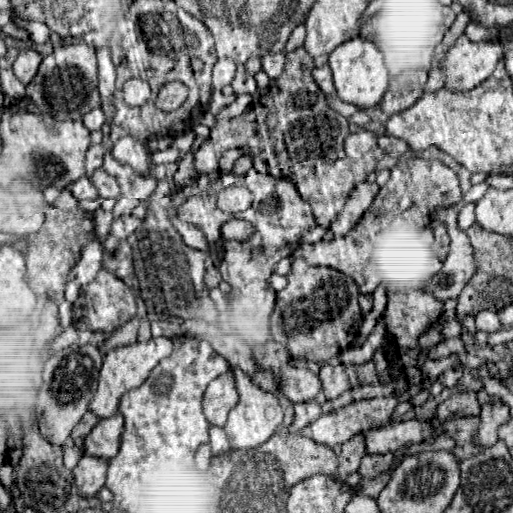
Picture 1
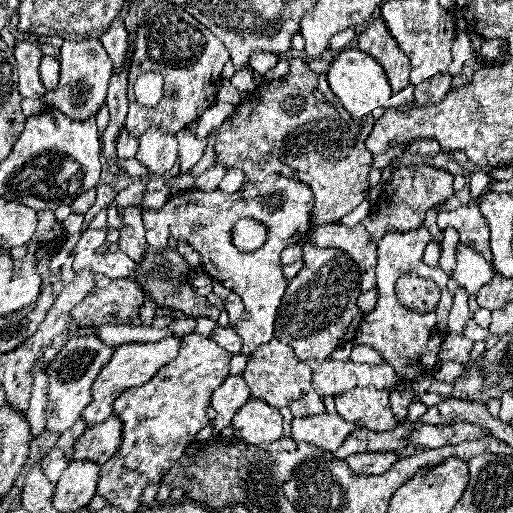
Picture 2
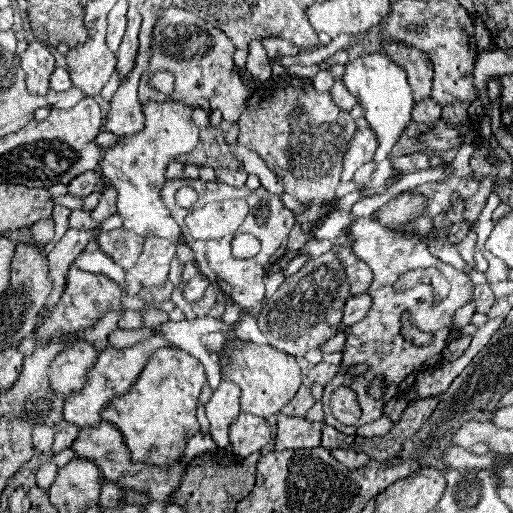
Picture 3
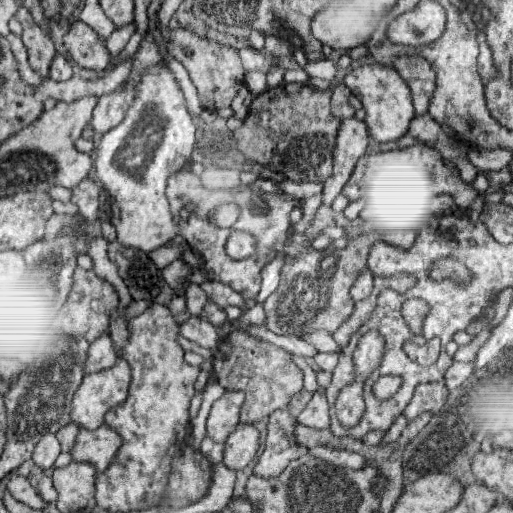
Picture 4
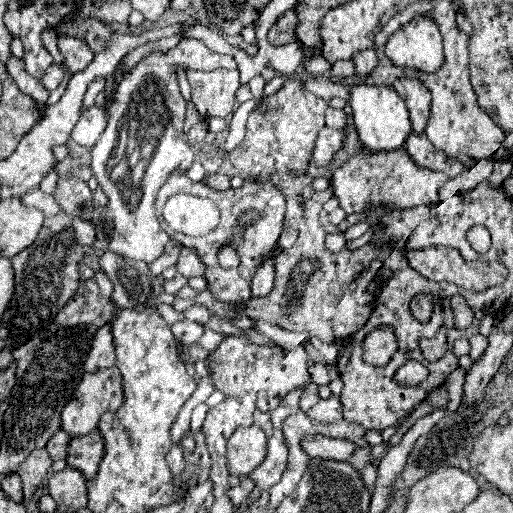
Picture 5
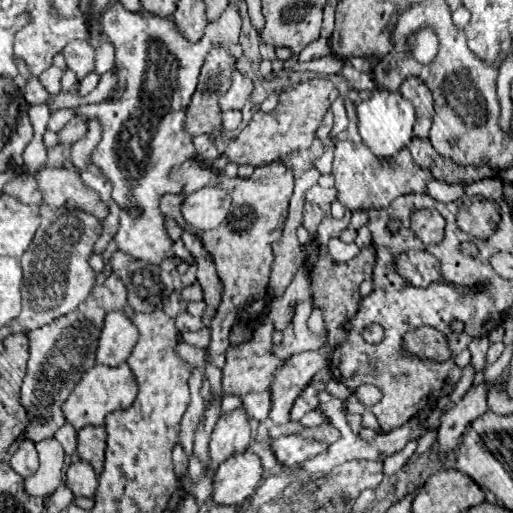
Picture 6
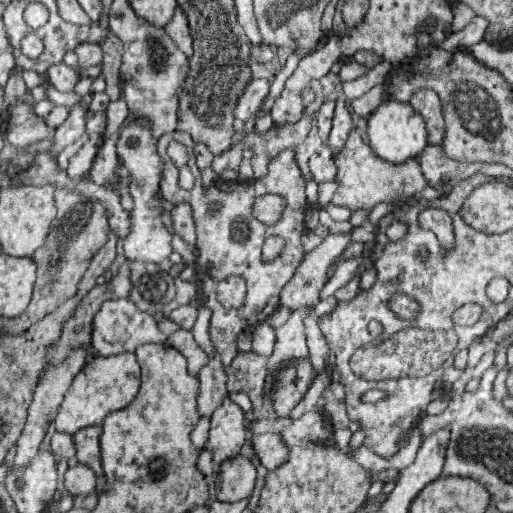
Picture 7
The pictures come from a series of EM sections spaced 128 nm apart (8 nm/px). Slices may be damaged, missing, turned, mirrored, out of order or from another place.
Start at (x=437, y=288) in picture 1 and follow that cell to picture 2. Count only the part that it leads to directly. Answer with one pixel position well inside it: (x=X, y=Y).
(x=472, y=271)

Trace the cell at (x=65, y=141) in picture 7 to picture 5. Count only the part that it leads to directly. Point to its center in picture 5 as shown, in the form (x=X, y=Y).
(x=96, y=119)

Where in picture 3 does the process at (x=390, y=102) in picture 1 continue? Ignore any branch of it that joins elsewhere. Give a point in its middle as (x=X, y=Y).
(x=426, y=112)

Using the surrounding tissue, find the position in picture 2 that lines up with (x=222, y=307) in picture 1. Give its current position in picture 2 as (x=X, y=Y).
(x=228, y=311)

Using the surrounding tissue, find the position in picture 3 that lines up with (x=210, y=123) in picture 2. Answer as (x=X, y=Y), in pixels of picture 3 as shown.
(x=227, y=115)

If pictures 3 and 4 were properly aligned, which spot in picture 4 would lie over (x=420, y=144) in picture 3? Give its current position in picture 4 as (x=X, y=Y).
(x=413, y=144)

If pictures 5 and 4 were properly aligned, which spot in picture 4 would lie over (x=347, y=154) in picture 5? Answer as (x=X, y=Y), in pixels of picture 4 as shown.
(x=354, y=147)

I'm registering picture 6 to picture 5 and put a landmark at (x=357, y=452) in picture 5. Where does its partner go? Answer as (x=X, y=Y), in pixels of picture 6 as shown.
(x=358, y=454)

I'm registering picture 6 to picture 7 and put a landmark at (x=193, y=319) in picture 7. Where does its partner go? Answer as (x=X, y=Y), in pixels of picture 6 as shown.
(x=194, y=323)

